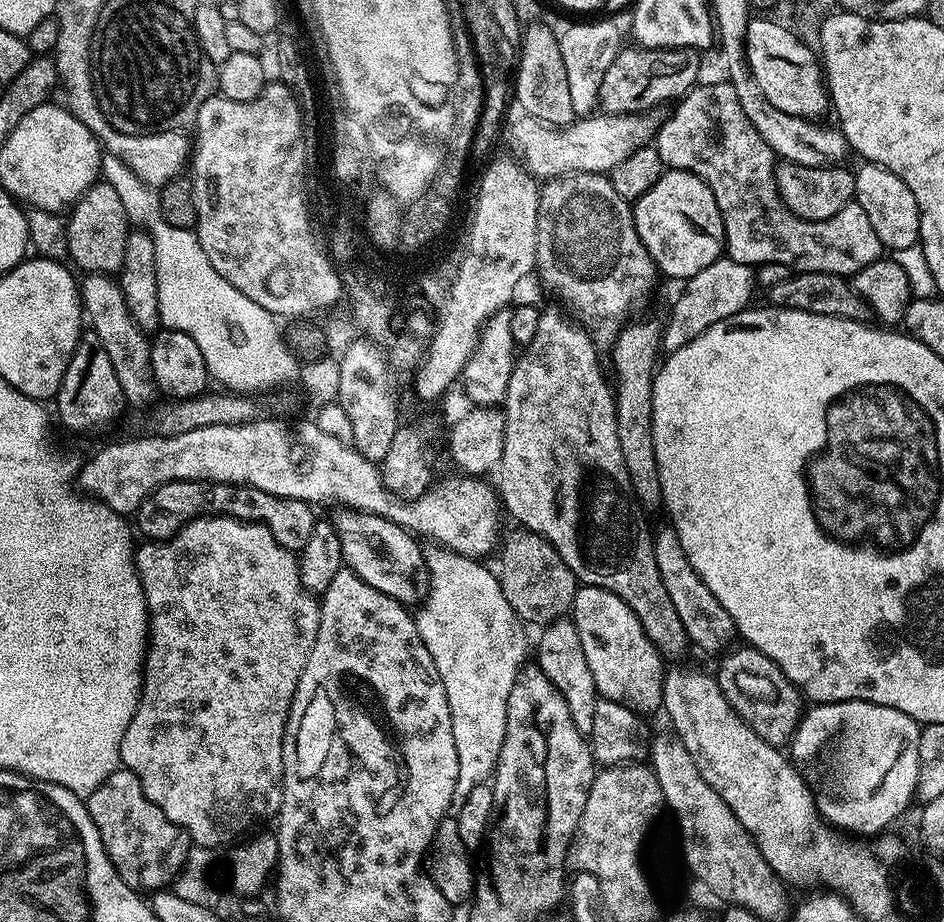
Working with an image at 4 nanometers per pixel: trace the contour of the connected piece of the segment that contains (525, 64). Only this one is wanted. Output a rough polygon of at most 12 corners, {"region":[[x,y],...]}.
{"region":[[523,29],[514,100],[546,126],[577,119],[560,37]]}

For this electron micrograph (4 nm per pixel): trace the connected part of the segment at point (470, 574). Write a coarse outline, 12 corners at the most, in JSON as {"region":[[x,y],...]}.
{"region":[[424,552],[416,629],[446,686],[456,795],[495,773],[528,659],[495,571]]}

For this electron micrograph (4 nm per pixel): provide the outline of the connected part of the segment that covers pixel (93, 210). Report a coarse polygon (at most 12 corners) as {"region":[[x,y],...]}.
{"region":[[91,184],[67,217],[68,256],[119,273],[130,221],[118,190]]}

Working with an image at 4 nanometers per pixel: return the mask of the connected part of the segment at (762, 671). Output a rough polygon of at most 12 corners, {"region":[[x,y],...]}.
{"region":[[733,647],[720,693],[773,746],[800,722],[802,693],[766,654]]}

